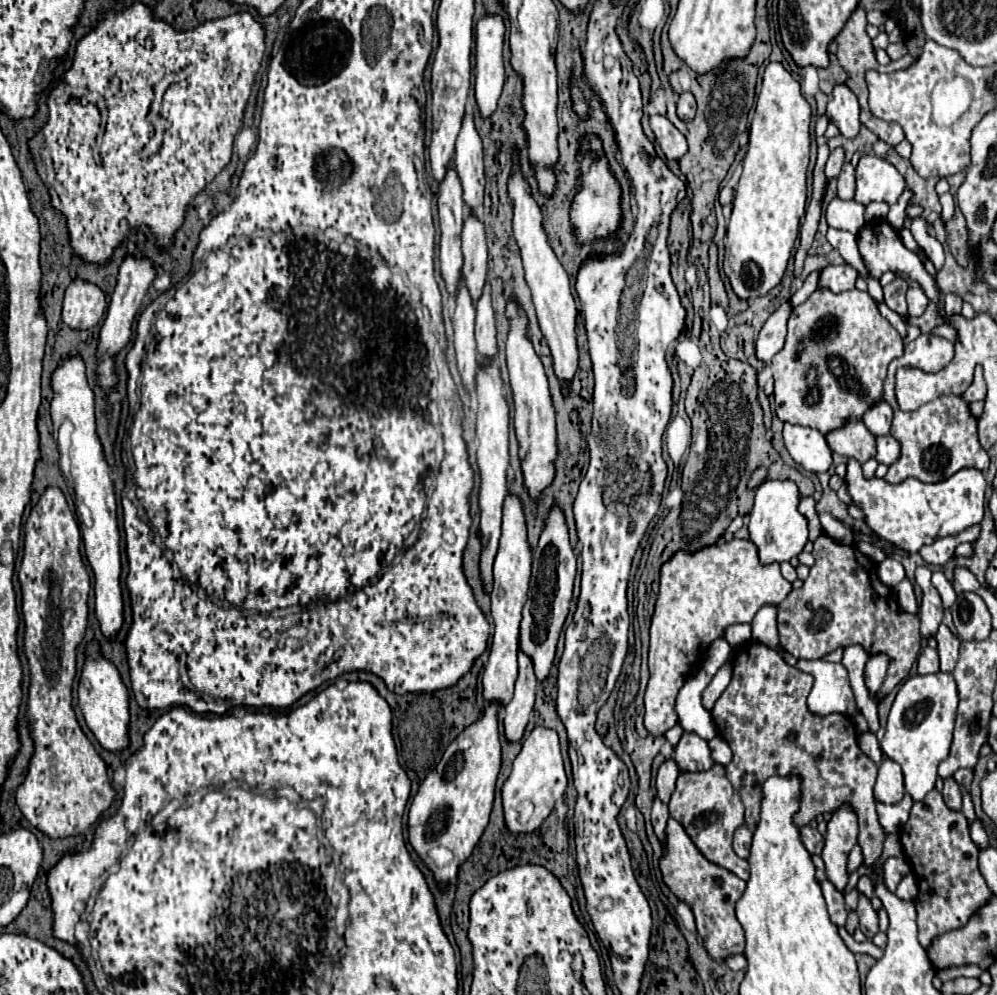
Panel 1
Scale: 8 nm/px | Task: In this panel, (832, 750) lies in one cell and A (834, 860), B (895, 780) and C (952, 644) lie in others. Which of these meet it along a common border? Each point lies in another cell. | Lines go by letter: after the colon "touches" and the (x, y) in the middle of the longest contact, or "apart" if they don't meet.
A: touches (856, 815)
B: touches (875, 783)
C: apart

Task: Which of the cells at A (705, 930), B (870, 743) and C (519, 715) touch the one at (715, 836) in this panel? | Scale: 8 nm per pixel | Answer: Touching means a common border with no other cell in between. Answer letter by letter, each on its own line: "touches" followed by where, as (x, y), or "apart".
A: touches (702, 853)
B: apart
C: apart

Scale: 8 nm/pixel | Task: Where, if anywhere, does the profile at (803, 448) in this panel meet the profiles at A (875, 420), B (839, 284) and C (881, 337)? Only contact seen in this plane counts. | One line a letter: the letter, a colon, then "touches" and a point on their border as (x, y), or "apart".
A: apart
B: apart
C: touches (806, 426)

